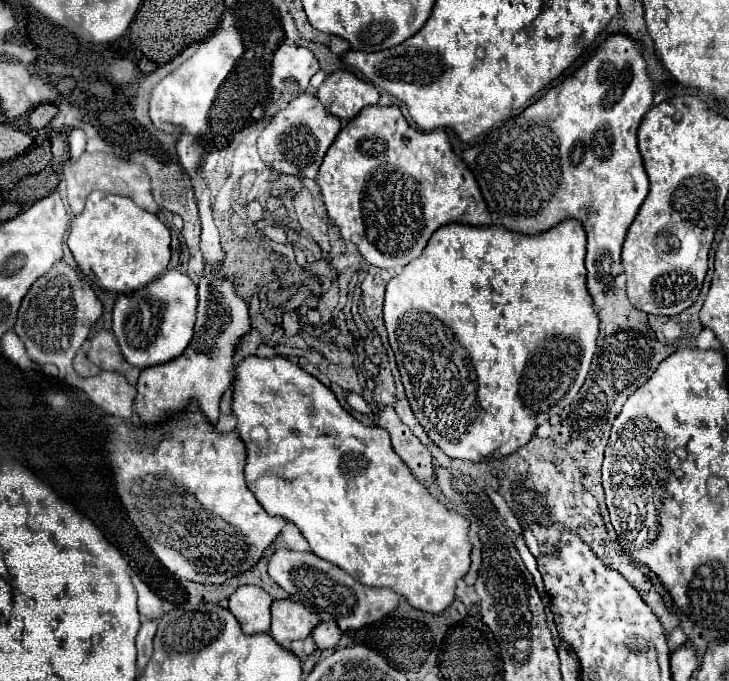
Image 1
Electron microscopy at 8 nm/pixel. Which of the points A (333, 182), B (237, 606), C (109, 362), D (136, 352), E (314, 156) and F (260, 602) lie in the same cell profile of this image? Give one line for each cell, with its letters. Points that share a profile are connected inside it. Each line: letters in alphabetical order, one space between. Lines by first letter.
A
B F
C
D
E

